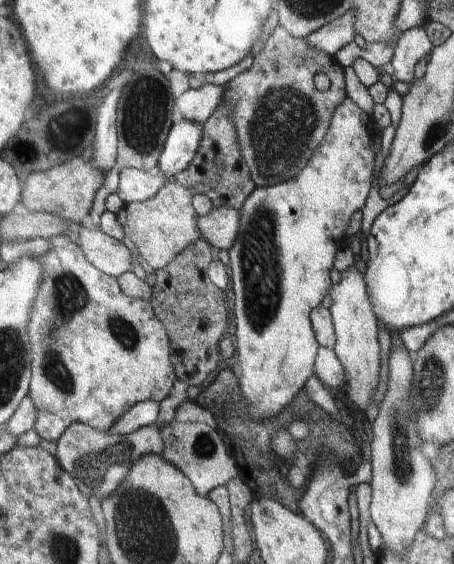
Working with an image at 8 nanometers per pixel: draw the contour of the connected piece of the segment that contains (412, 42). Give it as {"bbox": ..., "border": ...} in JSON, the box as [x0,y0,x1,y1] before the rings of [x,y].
{"bbox":[390,25,433,84],"border":[[[424,25],[400,32],[393,46],[393,55],[390,64],[393,68],[393,80],[410,84],[414,75],[414,64],[424,58],[433,47],[426,36]]]}

